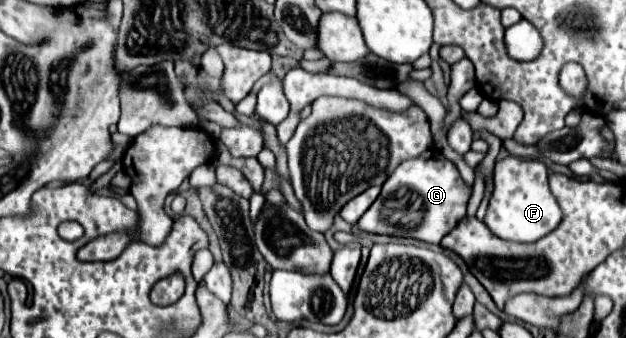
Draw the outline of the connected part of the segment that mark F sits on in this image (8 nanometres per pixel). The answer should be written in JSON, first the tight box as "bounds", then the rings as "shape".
{"bounds":[485,157,561,243],"shape":[[[505,157],[495,163],[493,193],[489,199],[489,209],[485,215],[485,225],[501,239],[517,243],[533,243],[543,235],[551,233],[561,223],[561,209],[549,191],[547,167],[537,159]]]}

